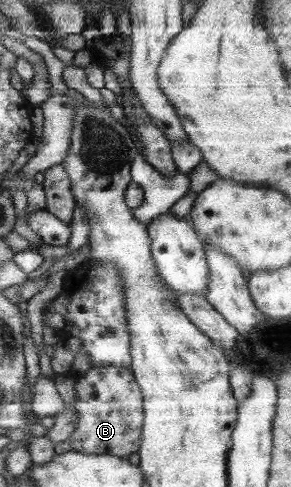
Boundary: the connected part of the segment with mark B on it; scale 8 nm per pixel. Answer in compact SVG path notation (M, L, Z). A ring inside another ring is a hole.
M94 366L82 376L82 382L78 382L76 388L104 390L78 390L78 402L74 404L78 424L69 437L73 450L122 458L138 453L143 441L145 396L132 369Z

